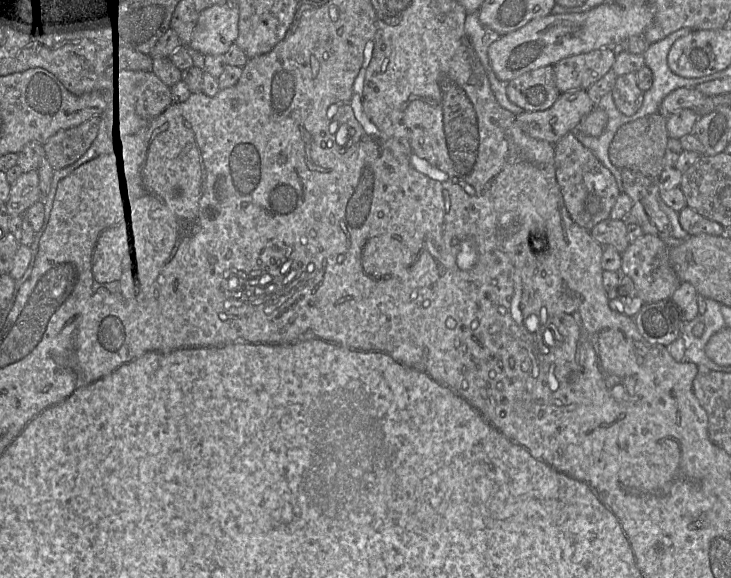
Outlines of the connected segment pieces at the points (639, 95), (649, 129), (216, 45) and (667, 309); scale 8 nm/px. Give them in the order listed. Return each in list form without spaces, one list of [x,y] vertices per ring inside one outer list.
[[[636,73],[618,76],[611,94],[617,109],[626,116],[633,116],[643,104],[644,92],[638,87]]]
[[[659,112],[647,115],[617,130],[609,147],[609,159],[617,169],[637,170],[647,177],[659,179],[664,170],[664,156],[669,138],[666,116]]]
[[[228,1],[206,8],[194,27],[189,49],[204,56],[224,55],[238,37],[238,21],[238,9]]]
[[[664,299],[644,304],[634,322],[640,335],[648,342],[668,346],[680,337],[684,315],[671,299]]]

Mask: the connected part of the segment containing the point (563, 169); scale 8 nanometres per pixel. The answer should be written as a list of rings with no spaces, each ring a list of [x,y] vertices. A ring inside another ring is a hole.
[[[569,132],[564,135],[555,147],[556,180],[563,196],[565,207],[572,220],[590,232],[598,223],[609,218],[616,199],[621,194],[615,177],[594,153],[586,148]]]

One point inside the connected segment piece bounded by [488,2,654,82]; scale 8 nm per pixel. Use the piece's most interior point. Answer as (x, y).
(543, 41)

